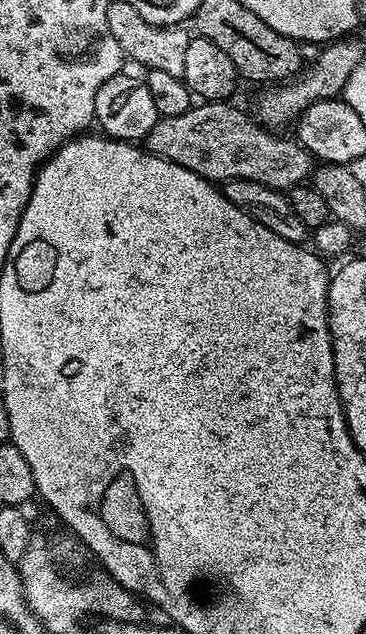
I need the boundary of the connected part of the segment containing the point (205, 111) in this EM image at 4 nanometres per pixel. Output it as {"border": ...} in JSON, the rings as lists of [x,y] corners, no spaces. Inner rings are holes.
{"border":[[[203,101],[191,105],[188,112],[180,112],[180,116],[159,117],[144,140],[145,149],[215,184],[252,180],[288,192],[311,177],[315,159],[293,137],[281,138],[281,133],[271,132],[251,115],[250,119],[244,111],[230,105],[229,101]]]}

